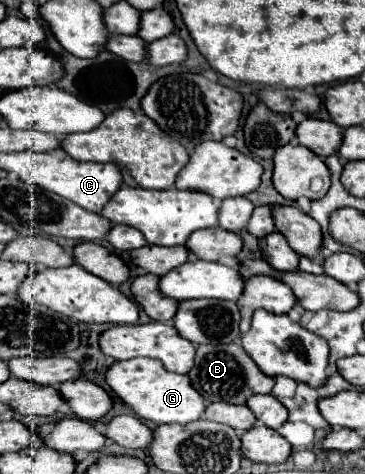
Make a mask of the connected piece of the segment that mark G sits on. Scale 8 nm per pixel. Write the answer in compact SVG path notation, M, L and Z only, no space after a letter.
M130 358L114 362L106 372L106 382L114 390L114 394L136 412L138 418L154 424L188 424L202 418L206 410L204 398L192 388L190 378L186 374L168 372L156 358Z

